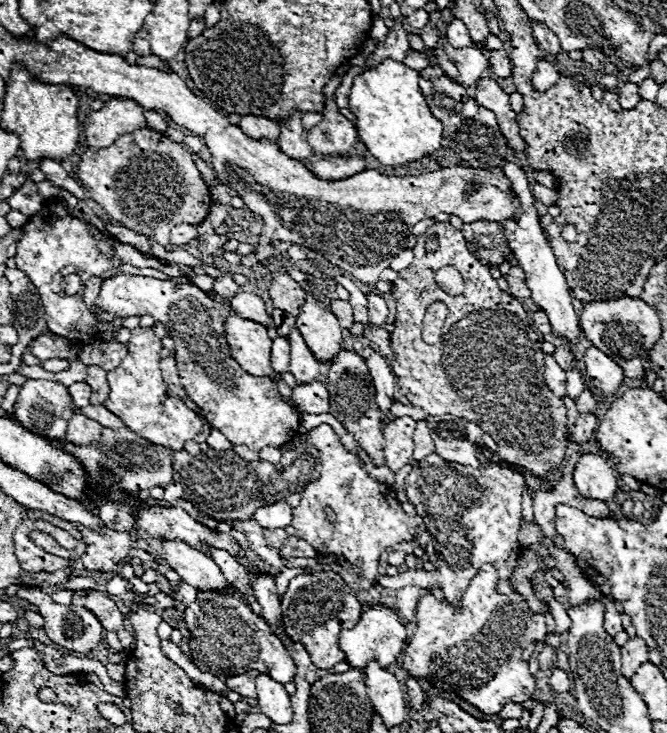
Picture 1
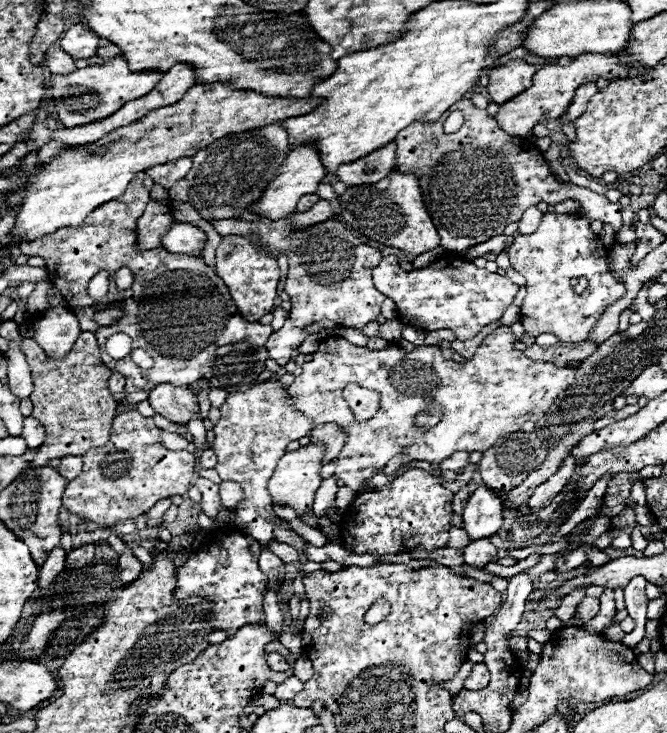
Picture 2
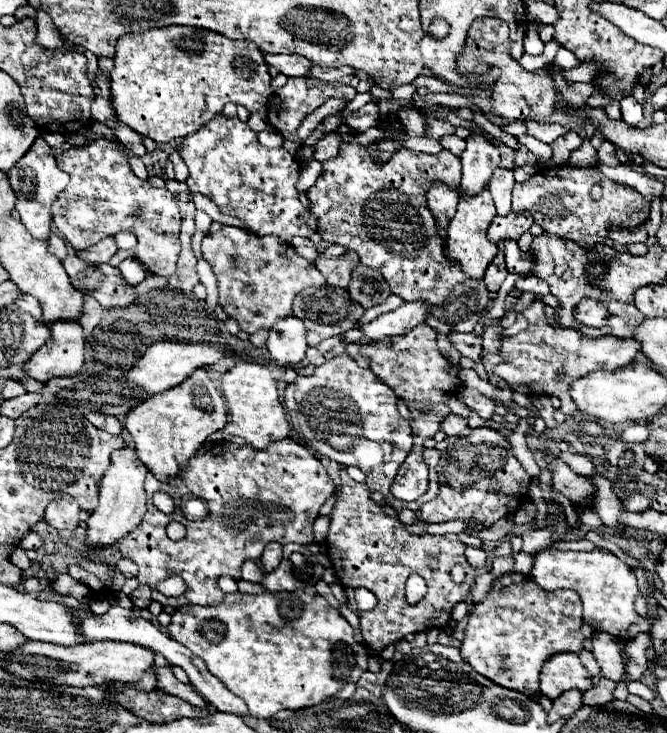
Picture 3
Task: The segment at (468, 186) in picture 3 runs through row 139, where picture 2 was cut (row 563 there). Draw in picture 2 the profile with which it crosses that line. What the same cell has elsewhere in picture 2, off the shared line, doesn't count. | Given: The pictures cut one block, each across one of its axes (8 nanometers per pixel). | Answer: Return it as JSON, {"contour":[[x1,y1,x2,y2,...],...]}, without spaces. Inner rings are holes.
{"contour":[[478,538,464,548,464,560,474,568,482,568,484,564,496,560,496,550,498,548,488,538]]}

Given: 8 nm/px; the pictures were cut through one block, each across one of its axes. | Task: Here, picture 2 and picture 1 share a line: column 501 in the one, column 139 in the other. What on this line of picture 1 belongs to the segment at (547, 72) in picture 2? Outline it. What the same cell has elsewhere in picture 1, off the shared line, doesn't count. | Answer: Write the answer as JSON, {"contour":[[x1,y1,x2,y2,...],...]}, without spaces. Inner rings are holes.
{"contour":[[112,98,100,110,92,112,86,120,84,134,90,148,108,148,124,132,144,128,146,120,142,106,128,98]]}

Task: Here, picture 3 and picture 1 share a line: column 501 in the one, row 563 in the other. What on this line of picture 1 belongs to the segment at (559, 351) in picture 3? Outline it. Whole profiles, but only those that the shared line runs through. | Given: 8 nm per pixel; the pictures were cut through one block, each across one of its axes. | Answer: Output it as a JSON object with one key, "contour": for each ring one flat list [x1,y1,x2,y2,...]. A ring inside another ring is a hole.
{"contour":[[320,424,308,432,308,442,320,452,322,472,318,480,310,482,302,494,302,502,292,512,292,526,298,530,298,536,312,544,322,554,342,554,350,564,356,558,362,560,362,572,366,574,362,580,356,576,344,576,346,584,354,590,372,588,378,576,378,558,380,554,398,542,410,542,416,532,416,522,408,516,400,502,396,500,392,488,370,478,364,468,364,462,358,460,356,454,350,454,332,426],[332,508,336,520,326,520,326,510]]}

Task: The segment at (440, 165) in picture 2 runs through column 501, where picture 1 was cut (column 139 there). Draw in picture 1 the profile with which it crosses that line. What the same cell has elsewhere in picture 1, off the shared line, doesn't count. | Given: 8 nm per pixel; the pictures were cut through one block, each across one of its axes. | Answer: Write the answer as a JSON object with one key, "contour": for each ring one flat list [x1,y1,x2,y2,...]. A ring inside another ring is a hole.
{"contour":[[152,128,122,134,114,146,102,148,92,156,80,156,76,174,88,190,88,196,98,202,112,220,148,236,160,246,170,246,174,226,200,222,212,204,208,186,188,148]]}

